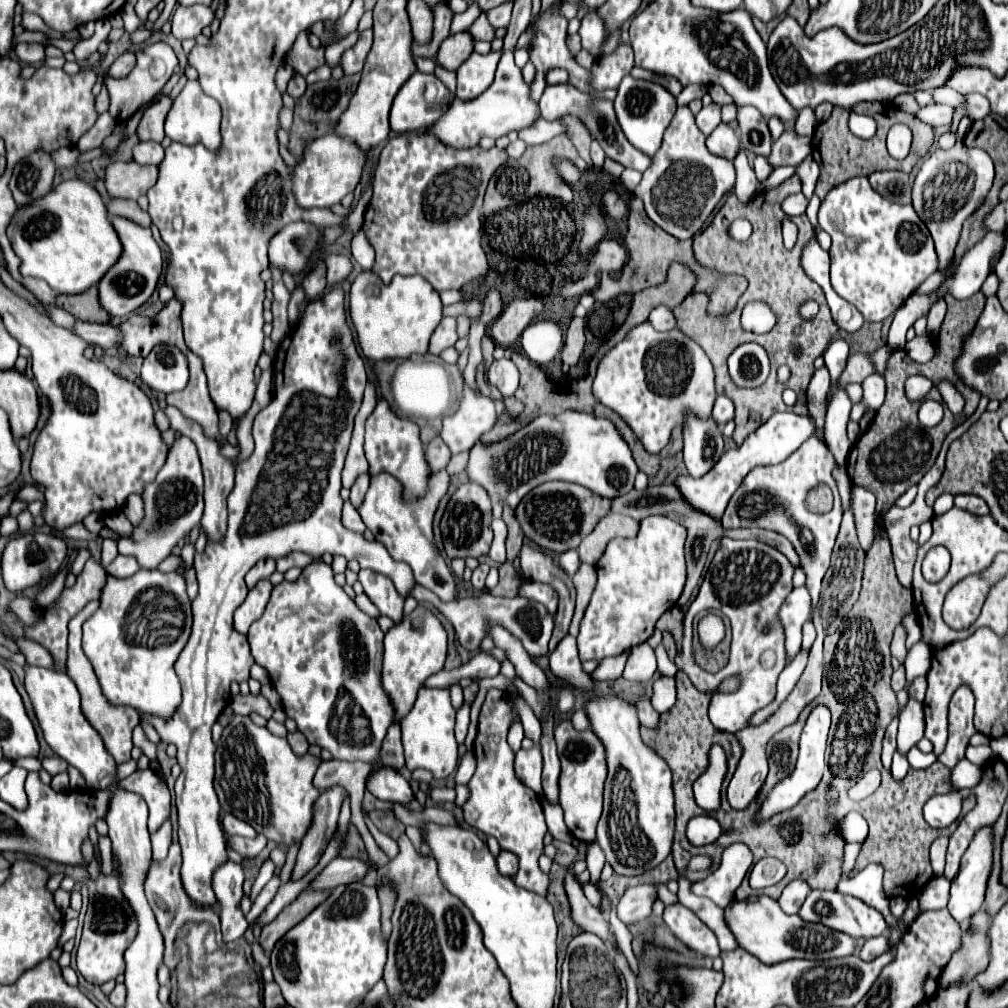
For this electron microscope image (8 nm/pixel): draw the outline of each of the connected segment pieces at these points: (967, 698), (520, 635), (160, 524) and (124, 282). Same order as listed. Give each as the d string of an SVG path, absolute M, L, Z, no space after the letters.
M960 686L950 702L950 736L946 750L938 756L938 760L954 768L958 758L964 758L964 750L970 744L972 734L976 734L976 728L972 724L974 716L974 694L970 692L968 686Z
M418 584L410 590L410 596L416 598L418 602L434 604L454 624L454 630L458 634L458 642L470 652L478 650L480 640L486 636L488 622L498 622L524 644L524 648L528 650L528 654L532 658L542 658L548 654L548 642L550 642L550 636L554 630L554 622L552 622L552 616L548 614L548 610L538 602L532 602L532 600L526 600L520 596L496 598L492 594L480 594L480 598L478 596L476 598L460 598L460 600L452 600L452 602L444 604L430 590L426 590L424 586L418 586Z
M176 433L176 442L172 444L166 464L158 472L156 480L146 486L144 490L144 508L146 516L140 526L134 528L130 538L120 538L118 552L124 556L134 556L140 564L140 568L156 568L166 556L170 556L172 548L180 544L180 540L186 538L186 534L200 524L202 510L204 510L204 478L202 478L202 466L198 458L196 444Z
M112 218L112 224L122 240L124 252L116 266L108 270L108 274L100 280L100 302L102 306L112 314L112 318L118 322L120 318L128 316L132 310L140 308L156 290L158 280L164 272L164 256L160 246L154 242L150 228L138 226L136 222L130 222L126 218Z

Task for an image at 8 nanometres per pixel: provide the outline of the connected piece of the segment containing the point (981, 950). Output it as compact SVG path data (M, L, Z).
M980 910L970 920L970 924L972 924L972 934L962 936L962 948L952 956L952 960L942 972L942 978L940 978L942 988L946 988L952 982L958 982L960 978L972 980L988 964L988 942L986 942L988 914Z

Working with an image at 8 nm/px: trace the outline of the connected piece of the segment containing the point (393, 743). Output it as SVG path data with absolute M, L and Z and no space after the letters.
M392 724L388 728L388 734L382 744L382 762L384 762L384 766L396 768L396 770L400 770L406 764L402 744L400 744L400 726L398 724Z

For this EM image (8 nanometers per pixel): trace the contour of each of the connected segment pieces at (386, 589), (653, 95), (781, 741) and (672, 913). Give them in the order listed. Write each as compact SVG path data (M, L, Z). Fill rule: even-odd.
M360 570L358 580L364 586L366 596L372 600L372 604L380 610L382 616L392 618L394 622L402 620L402 606L404 598L398 594L394 584L384 578L382 574L376 574L372 570Z
M627 75L623 78L617 89L617 96L613 101L618 122L622 132L626 134L628 142L638 148L640 152L654 156L660 148L662 136L666 126L670 126L674 114L676 114L676 98L660 84L650 80L637 80Z
M800 714L798 720L790 726L786 726L784 730L780 730L766 746L766 754L768 754L768 764L770 764L770 772L766 778L766 786L762 790L760 796L766 794L766 790L770 790L778 780L782 780L784 776L788 776L794 766L796 766L796 758L798 758L798 738L804 726L804 720L808 716Z
M680 903L666 906L662 918L682 944L702 956L718 956L720 948L716 942L716 934L690 908Z

